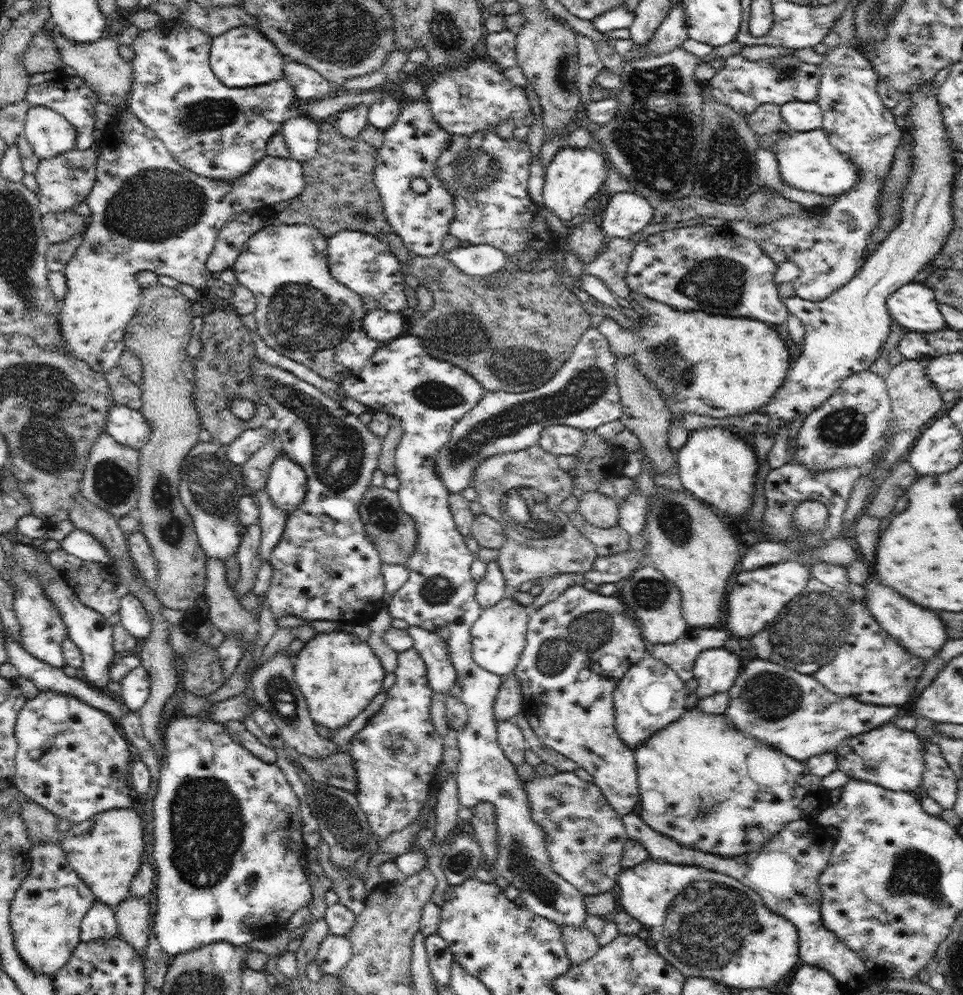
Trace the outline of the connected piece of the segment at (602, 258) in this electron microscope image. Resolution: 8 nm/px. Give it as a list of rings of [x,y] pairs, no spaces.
[[[612,237],[607,239],[604,251],[590,265],[583,268],[583,273],[600,278],[615,296],[626,299],[626,301],[631,300],[626,274],[633,248],[640,241],[640,238],[631,240],[630,238]]]

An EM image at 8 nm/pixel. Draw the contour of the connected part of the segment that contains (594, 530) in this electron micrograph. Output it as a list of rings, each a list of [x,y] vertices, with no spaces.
[[[574,510],[567,514],[570,522],[588,540],[592,541],[598,556],[610,556],[626,551],[629,548],[629,534],[619,524],[610,528],[600,528],[584,519],[582,513]]]

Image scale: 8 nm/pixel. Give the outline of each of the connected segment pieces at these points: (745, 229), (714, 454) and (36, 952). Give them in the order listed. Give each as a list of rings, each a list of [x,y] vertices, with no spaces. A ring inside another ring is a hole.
[[[840,44],[834,49],[830,49],[824,54],[824,61],[819,65],[822,70],[822,78],[818,88],[817,103],[822,114],[823,123],[821,129],[828,135],[828,140],[832,146],[844,155],[850,155],[850,159],[858,167],[858,184],[854,189],[846,194],[838,196],[819,215],[788,215],[780,217],[771,224],[753,224],[746,219],[732,219],[728,222],[729,229],[737,236],[745,237],[760,243],[768,240],[777,247],[782,248],[788,256],[788,261],[800,267],[800,275],[794,282],[796,296],[803,300],[820,301],[825,300],[832,292],[838,291],[841,286],[849,283],[854,276],[862,269],[865,258],[868,255],[865,247],[870,242],[870,232],[878,224],[878,199],[882,195],[882,183],[886,175],[892,169],[896,148],[901,144],[905,129],[898,127],[894,121],[892,110],[886,108],[880,96],[878,96],[876,83],[878,76],[872,63],[866,59],[862,52],[852,44]]]
[[[712,426],[694,429],[694,431],[686,432],[685,435],[687,435],[687,441],[675,454],[678,459],[675,471],[680,476],[683,488],[697,498],[702,498],[706,503],[710,503],[722,511],[724,516],[729,516],[731,520],[746,522],[752,505],[752,497],[754,497],[754,480],[759,471],[755,449],[738,434],[734,434],[732,430],[720,428],[720,426],[718,428]]]
[[[39,842],[29,851],[31,867],[10,902],[10,929],[16,950],[28,967],[53,976],[66,966],[80,940],[80,925],[86,912],[98,900],[78,877],[57,842]]]

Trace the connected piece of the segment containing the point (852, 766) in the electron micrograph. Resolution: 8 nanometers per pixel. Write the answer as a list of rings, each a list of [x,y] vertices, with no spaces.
[[[885,723],[880,728],[850,737],[836,748],[839,769],[850,779],[864,780],[893,791],[912,791],[922,785],[924,764],[923,742],[916,733]]]

